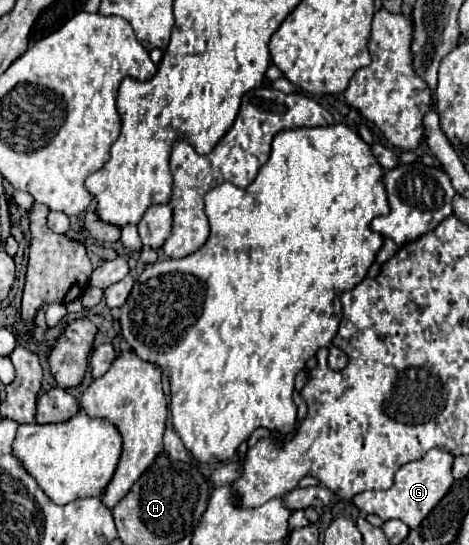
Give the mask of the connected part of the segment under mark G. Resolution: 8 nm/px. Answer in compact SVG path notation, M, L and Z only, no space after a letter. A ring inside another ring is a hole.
M431 448L421 460L401 466L397 470L393 486L389 490L359 492L353 498L353 504L365 514L377 514L383 520L397 518L397 520L403 520L409 528L415 528L415 526L419 526L419 522L423 522L423 518L427 518L427 514L439 504L439 500L451 488L451 484L453 484L451 466L453 466L453 456L447 450Z

